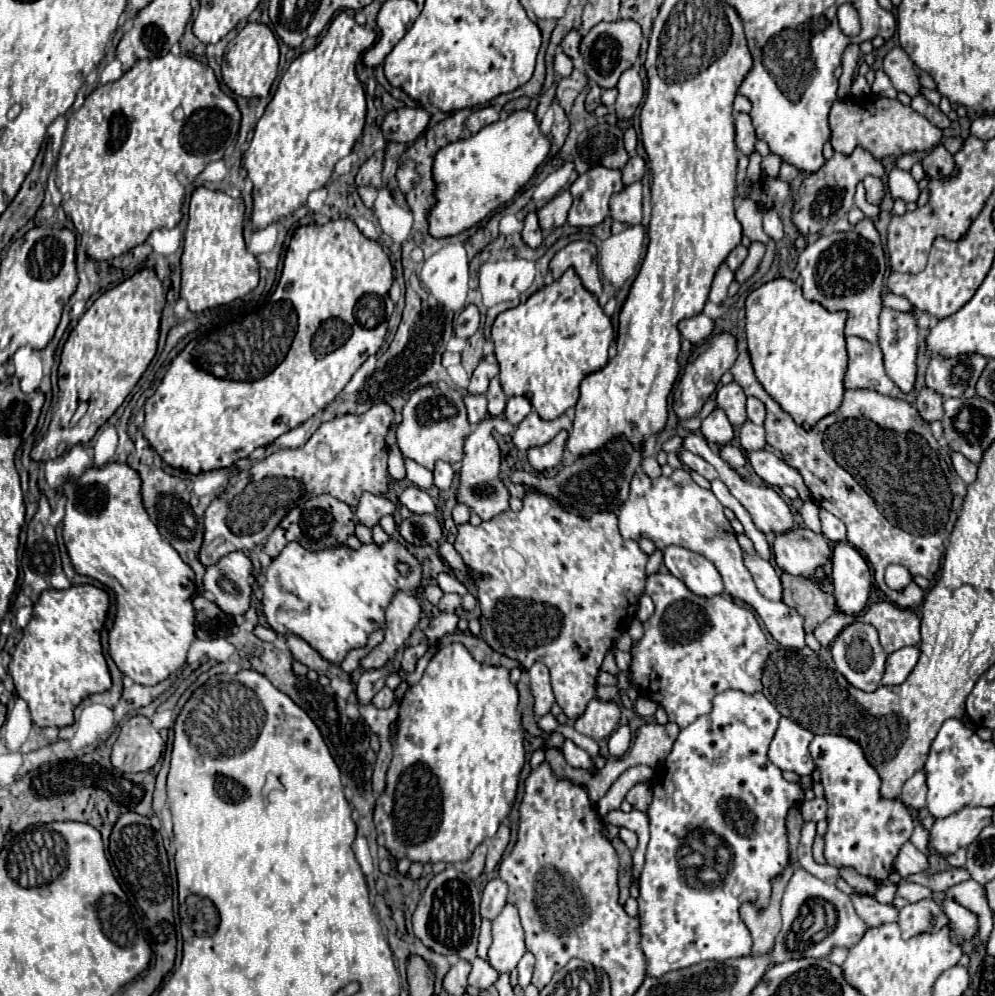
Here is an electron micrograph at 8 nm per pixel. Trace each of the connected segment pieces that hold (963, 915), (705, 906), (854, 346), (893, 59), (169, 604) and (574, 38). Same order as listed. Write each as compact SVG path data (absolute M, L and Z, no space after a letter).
M944 900L942 906L952 924L952 940L954 942L960 942L962 938L972 938L976 934L978 920L970 910L960 906L956 900Z
M724 690L716 694L712 700L712 712L696 718L688 728L680 730L680 736L676 738L672 752L666 756L664 764L656 770L654 780L650 782L650 788L654 792L652 804L646 812L648 824L650 824L650 842L646 850L646 864L640 876L640 896L638 896L638 918L640 918L640 934L642 934L642 950L646 954L648 962L648 976L660 978L666 972L688 968L706 960L728 960L728 958L740 958L748 956L752 950L752 936L746 924L740 920L740 906L744 902L752 902L756 906L766 906L770 900L770 880L776 878L786 866L788 866L788 840L786 840L786 816L790 808L798 806L804 800L804 790L800 784L792 784L782 778L782 770L774 766L768 760L768 746L774 738L774 732L778 728L780 712L768 702L768 698L762 692L756 694L744 694L740 690Z
M846 338L848 348L848 370L844 378L846 388L866 388L880 394L894 390L892 378L884 372L880 346L864 342L862 338Z
M894 48L884 58L884 72L890 76L894 88L898 92L906 92L908 96L920 94L920 80L914 62L902 48Z
M110 462L102 468L88 468L84 474L80 474L80 478L70 478L64 486L62 486L62 494L66 496L66 516L64 516L64 522L62 522L62 538L64 538L64 546L68 550L68 556L72 560L72 566L78 574L84 574L88 578L94 578L98 580L100 584L104 584L106 588L110 588L116 596L116 618L114 618L114 624L112 628L108 630L108 652L112 656L112 660L116 662L116 666L122 670L122 674L130 676L134 682L138 684L144 684L144 686L154 686L162 680L166 680L172 672L176 672L178 668L184 666L186 662L186 654L188 654L188 648L194 640L194 606L192 606L192 598L194 598L194 582L190 580L190 576L194 576L192 568L180 558L180 554L176 554L176 550L162 540L158 528L152 524L152 520L148 518L146 510L144 510L144 504L142 504L142 494L140 494L140 476L136 474L134 468L130 468L128 464L120 464L120 462Z
M570 30L566 36L564 36L564 40L562 40L562 50L570 56L570 58L576 58L578 56L578 48L580 48L580 32L578 30Z

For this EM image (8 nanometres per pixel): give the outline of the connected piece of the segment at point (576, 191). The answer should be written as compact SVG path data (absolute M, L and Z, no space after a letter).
M596 166L570 186L574 204L568 212L570 226L598 226L608 216L608 200L624 188L620 170Z

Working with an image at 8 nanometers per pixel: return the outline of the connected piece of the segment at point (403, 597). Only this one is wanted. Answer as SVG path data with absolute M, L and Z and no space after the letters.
M398 590L386 610L386 632L384 642L372 648L362 660L362 670L382 668L384 664L392 662L396 650L408 640L412 630L418 626L420 620L420 602L410 590Z

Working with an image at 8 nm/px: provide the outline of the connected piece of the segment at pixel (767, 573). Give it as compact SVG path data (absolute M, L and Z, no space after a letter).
M740 534L740 536L738 536L738 542L740 542L740 546L742 546L744 554L746 554L746 566L748 566L748 570L752 572L752 578L754 578L754 582L756 582L758 592L760 592L764 598L768 598L768 600L782 600L782 582L780 582L778 570L776 570L770 562L762 560L762 558L754 552L752 542L748 540L746 534Z

